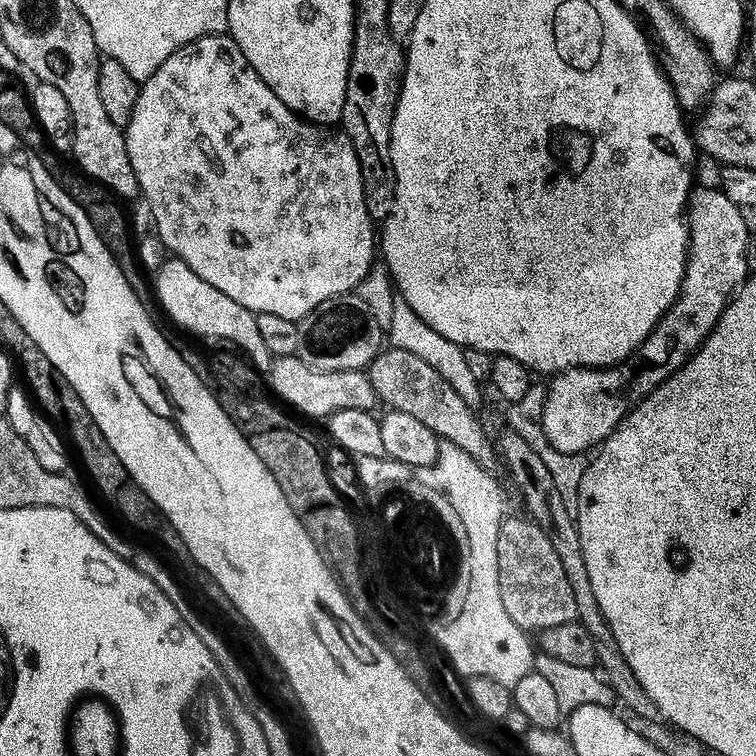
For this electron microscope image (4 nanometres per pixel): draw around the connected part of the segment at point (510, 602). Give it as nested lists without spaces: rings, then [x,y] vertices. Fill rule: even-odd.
[[[509,515],[498,530],[498,586],[502,589],[502,606],[506,606],[510,622],[517,624],[523,632],[539,634],[547,628],[571,624],[576,620],[574,594],[570,591],[566,570],[562,570],[562,562],[558,562],[558,554],[554,554],[554,546],[550,546],[550,538],[546,538],[537,524],[520,516]]]

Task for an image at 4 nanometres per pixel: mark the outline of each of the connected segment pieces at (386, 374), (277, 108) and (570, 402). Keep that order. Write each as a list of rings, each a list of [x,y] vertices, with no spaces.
[[[388,346],[372,359],[366,371],[370,386],[374,386],[376,399],[381,405],[389,404],[386,406],[391,411],[401,411],[418,418],[441,441],[466,450],[466,454],[470,454],[470,458],[474,458],[482,467],[493,467],[492,459],[497,459],[498,452],[490,436],[488,440],[483,426],[472,414],[473,405],[467,404],[462,394],[458,394],[458,390],[454,390],[454,386],[450,386],[450,382],[446,382],[446,378],[442,378],[434,366],[422,362],[422,358],[410,354],[410,350]]]
[[[227,34],[203,36],[178,50],[174,50],[174,54],[170,54],[170,58],[166,58],[166,62],[162,62],[162,66],[158,66],[158,70],[154,70],[154,74],[150,74],[150,78],[146,78],[140,84],[138,102],[134,102],[134,114],[130,114],[130,122],[127,128],[123,129],[123,134],[126,142],[126,154],[130,154],[130,166],[134,166],[136,180],[140,183],[140,192],[142,196],[148,199],[148,208],[152,211],[152,220],[156,223],[154,232],[157,236],[160,236],[167,251],[175,259],[186,262],[186,266],[190,266],[190,270],[194,270],[194,274],[198,274],[198,278],[210,282],[210,286],[214,286],[214,290],[222,290],[222,294],[226,294],[226,298],[234,298],[234,302],[238,302],[238,306],[246,306],[246,310],[257,314],[265,312],[266,315],[277,316],[280,320],[299,322],[306,314],[310,314],[310,310],[314,310],[314,306],[318,306],[335,296],[349,295],[372,269],[372,265],[378,256],[378,232],[375,227],[372,229],[374,218],[366,210],[364,175],[360,172],[360,163],[356,157],[356,151],[352,143],[348,141],[347,134],[332,126],[314,124],[312,121],[303,119],[297,116],[296,113],[291,112],[286,106],[286,102],[282,102],[282,98],[278,98],[278,94],[274,94],[274,90],[270,90],[270,86],[266,86],[266,82],[262,82],[262,78],[258,78],[254,66],[250,66],[250,62],[246,62],[246,54],[242,54],[242,50],[238,50],[238,46],[233,42],[231,36]]]
[[[693,187],[688,197],[686,219],[688,222],[688,268],[684,271],[684,281],[676,302],[670,311],[660,320],[635,352],[623,364],[613,368],[568,368],[564,372],[555,373],[551,377],[552,384],[547,385],[548,397],[542,414],[544,436],[548,445],[554,450],[565,452],[571,456],[587,453],[587,448],[595,449],[604,443],[605,438],[614,431],[618,422],[633,404],[649,396],[652,391],[668,380],[684,365],[685,360],[704,345],[704,340],[720,320],[724,305],[728,303],[730,294],[735,293],[749,275],[748,269],[748,224],[744,221],[745,213],[726,198],[719,187]]]

